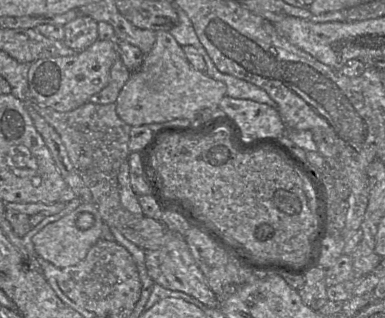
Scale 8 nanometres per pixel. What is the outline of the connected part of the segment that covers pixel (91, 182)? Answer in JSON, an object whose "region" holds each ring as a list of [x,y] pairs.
{"region":[[[33,100],[27,107],[34,108],[60,135],[74,168],[93,195],[93,204],[109,227],[115,227],[144,250],[159,249],[169,241],[171,230],[161,220],[133,214],[120,202],[118,173],[130,153],[131,126],[119,118],[115,103],[101,105],[88,101],[68,112],[58,112]]]}

